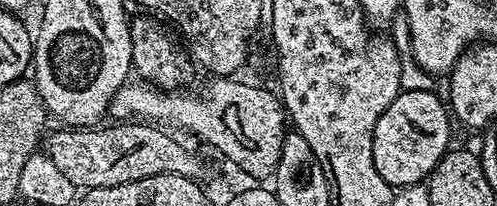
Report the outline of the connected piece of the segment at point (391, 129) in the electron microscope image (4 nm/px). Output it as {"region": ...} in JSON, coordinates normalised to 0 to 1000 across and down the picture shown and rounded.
{"region":[[[807,432],[801,471],[785,505],[785,524],[777,524],[769,563],[761,563],[761,602],[753,602],[753,816],[761,816],[761,854],[769,854],[769,874],[777,874],[777,893],[791,913],[847,898],[881,796],[881,777],[889,777],[889,757],[905,718],[901,665],[909,650],[909,621],[901,602],[901,573],[905,592],[905,544],[887,461],[883,476],[869,437]]]}

